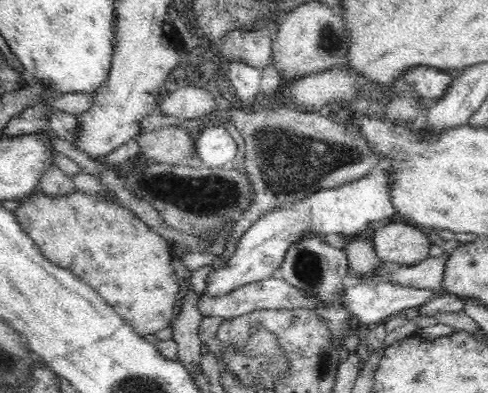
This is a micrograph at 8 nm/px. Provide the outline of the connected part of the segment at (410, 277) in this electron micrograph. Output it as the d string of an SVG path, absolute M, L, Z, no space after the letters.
M448 253L439 257L430 257L412 266L401 265L392 276L390 282L398 286L407 286L421 289L440 288L445 272Z

